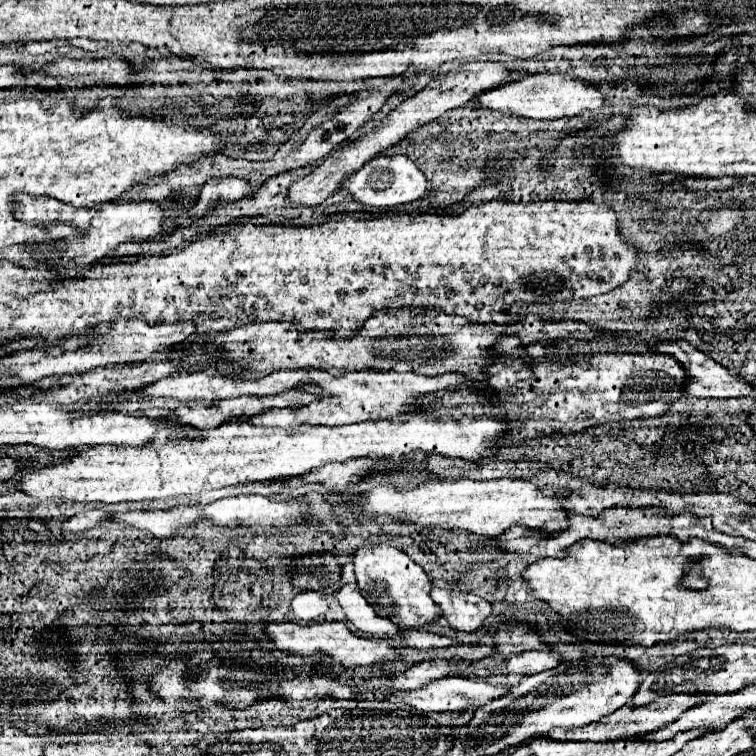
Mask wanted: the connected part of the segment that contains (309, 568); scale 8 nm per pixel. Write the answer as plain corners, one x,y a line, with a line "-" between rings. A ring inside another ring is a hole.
322,553
296,559
296,575
292,579
292,585
318,593
332,593
342,587
340,579
342,569
338,565
338,557

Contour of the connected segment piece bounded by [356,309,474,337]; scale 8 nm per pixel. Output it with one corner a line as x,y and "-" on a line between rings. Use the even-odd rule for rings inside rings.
386,309
386,311
378,311
372,313
372,317
360,327
358,335
370,335
378,329
396,329
396,327
462,327
462,325
474,325
466,319
454,317
454,315
446,315
440,309
434,311
424,311
424,309

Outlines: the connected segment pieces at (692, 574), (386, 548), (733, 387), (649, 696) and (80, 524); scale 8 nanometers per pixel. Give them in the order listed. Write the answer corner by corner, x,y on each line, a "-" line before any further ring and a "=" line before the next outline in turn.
690,559
690,565
686,567
686,573
680,581
680,585
684,589
694,589
694,591
708,589
708,581
702,577
702,567
698,563
700,563
698,559
=
370,545
370,547
362,547
356,551
354,555
354,567
356,567
356,581
358,587
364,595
364,599
376,609
376,615
386,617
390,621
394,621
400,629
414,629
414,627
422,627
432,623
436,617
442,617
442,609
438,609
438,605
432,601
430,591
432,591
432,579
424,573
424,569
420,565
416,565
404,551
394,549
390,545
=
676,339
676,341
662,341
654,347
654,353
662,353
662,355
670,355
674,357
686,371
686,385
684,391
692,397
714,397
714,399
728,399
728,397
748,397
752,395
752,387
742,381
740,377
734,377
728,373
726,367
722,367
720,363
716,363
714,359
706,357
702,351
698,351
694,345
690,345
684,339
=
640,689
632,699
634,699
636,705
648,705
650,701
658,699
660,695
666,695
666,693
654,693
654,691
650,691
650,689
=
92,509
88,513
82,513
82,515
76,515
72,519
68,519
62,527
62,531
70,531
70,533
80,533
80,531
88,531
92,527
96,527
106,515
98,509

